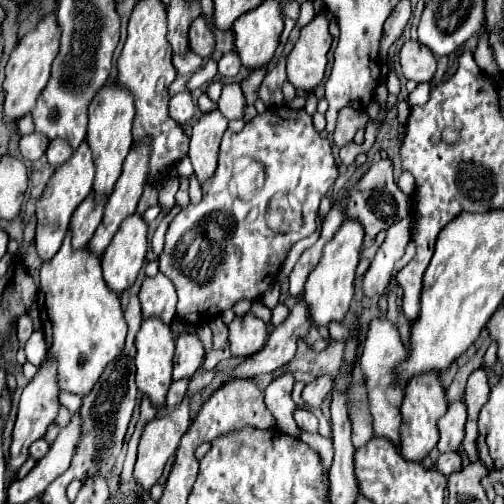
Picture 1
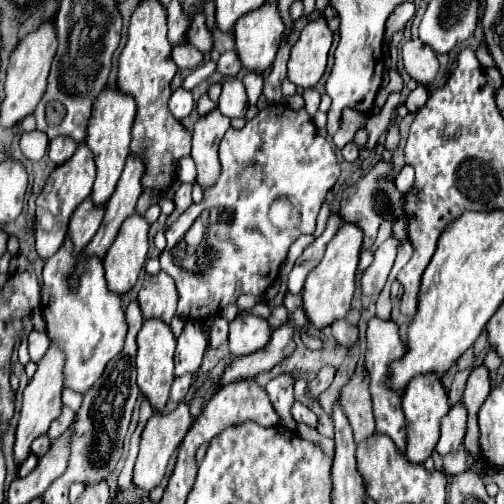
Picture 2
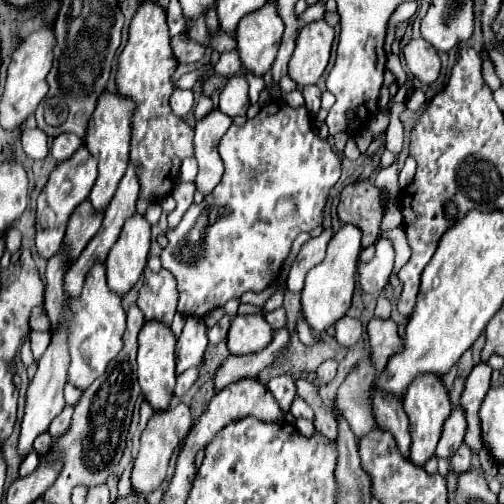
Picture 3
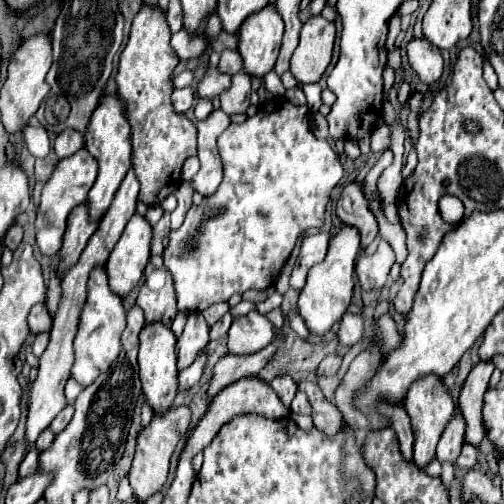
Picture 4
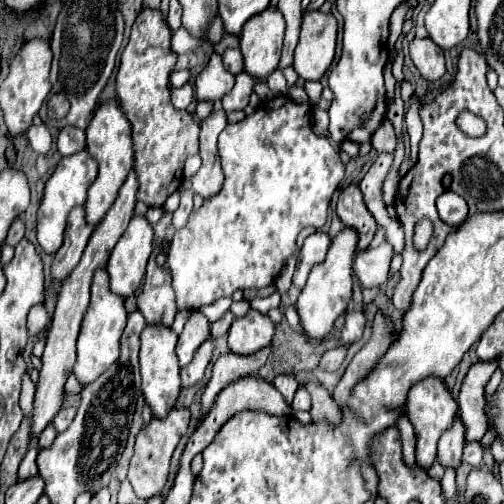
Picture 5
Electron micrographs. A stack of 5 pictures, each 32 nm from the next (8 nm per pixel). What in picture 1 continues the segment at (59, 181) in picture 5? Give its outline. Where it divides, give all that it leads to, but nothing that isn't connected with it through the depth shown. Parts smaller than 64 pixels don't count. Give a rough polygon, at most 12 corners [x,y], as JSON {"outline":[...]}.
{"outline":[[88,144],[56,168],[42,198],[36,250],[58,252],[76,206],[92,192]]}

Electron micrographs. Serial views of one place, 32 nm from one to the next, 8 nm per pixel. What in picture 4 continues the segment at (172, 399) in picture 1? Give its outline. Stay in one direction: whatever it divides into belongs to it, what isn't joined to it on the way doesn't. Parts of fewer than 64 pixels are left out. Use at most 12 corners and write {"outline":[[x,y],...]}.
{"outline":[[206,350],[190,368],[178,374],[178,392],[200,380]]}

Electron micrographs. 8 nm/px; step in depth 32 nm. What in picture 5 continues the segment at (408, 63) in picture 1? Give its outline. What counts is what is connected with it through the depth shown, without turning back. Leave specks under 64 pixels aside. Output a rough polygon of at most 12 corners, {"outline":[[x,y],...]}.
{"outline":[[430,38],[410,42],[410,58],[426,82],[444,72],[444,54]]}

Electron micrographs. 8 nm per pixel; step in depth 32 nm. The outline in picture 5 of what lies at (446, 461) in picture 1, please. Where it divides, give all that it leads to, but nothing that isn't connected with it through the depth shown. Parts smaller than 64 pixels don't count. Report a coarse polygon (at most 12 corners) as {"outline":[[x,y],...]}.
{"outline":[[480,442],[464,446],[462,464],[480,466],[484,448]]}

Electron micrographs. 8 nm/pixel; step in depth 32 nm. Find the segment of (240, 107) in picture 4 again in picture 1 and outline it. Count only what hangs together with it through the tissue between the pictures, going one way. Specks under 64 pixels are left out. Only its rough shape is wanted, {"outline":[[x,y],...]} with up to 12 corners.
{"outline":[[226,84],[218,110],[226,120],[244,116],[240,84]]}

